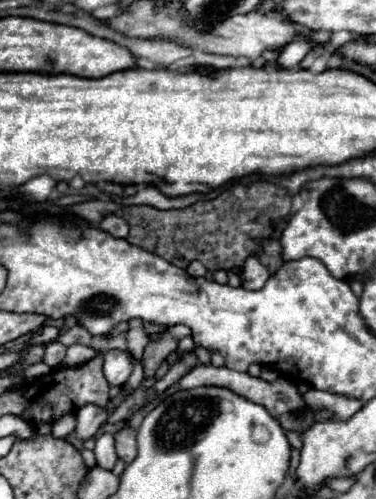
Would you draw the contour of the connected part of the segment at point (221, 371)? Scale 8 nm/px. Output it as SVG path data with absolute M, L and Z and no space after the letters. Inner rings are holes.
M197 364L191 372L187 372L181 380L179 380L181 388L197 388L197 386L223 386L229 388L233 392L237 392L239 396L257 402L261 406L265 406L269 410L271 416L275 416L279 420L279 424L285 430L293 430L293 432L305 432L315 424L315 410L311 410L305 402L303 396L297 392L297 386L285 378L277 378L275 382L267 382L263 378L253 378L247 372L237 372L231 370L227 366L213 366L213 364Z

